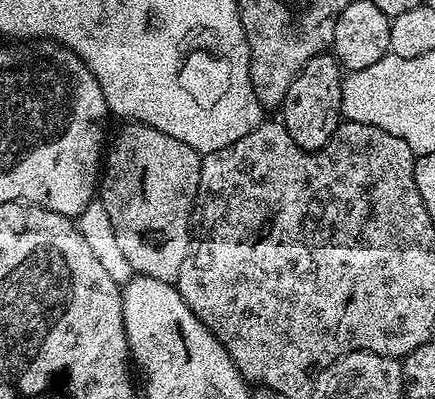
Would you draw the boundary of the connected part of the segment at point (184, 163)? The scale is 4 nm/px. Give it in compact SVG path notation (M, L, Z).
M134 121L124 122L122 126L112 139L110 136L101 163L98 202L103 204L105 213L109 213L113 237L117 237L117 246L125 261L129 261L132 272L157 281L175 283L181 273L181 265L185 265L185 257L193 246L193 212L195 199L199 196L203 160L200 152L185 145L185 141L177 141L177 137L169 137L169 133L161 133L161 129Z

